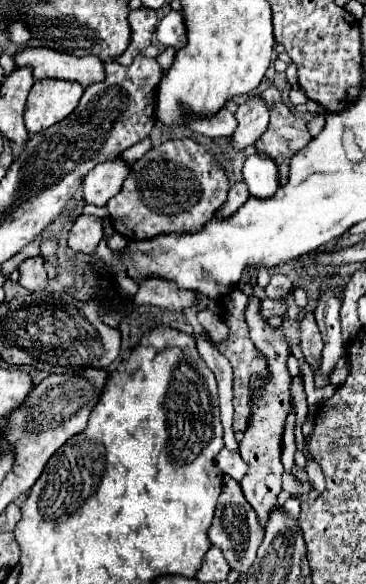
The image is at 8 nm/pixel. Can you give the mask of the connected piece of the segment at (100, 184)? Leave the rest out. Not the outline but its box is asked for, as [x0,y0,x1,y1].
[83,157,129,205]

